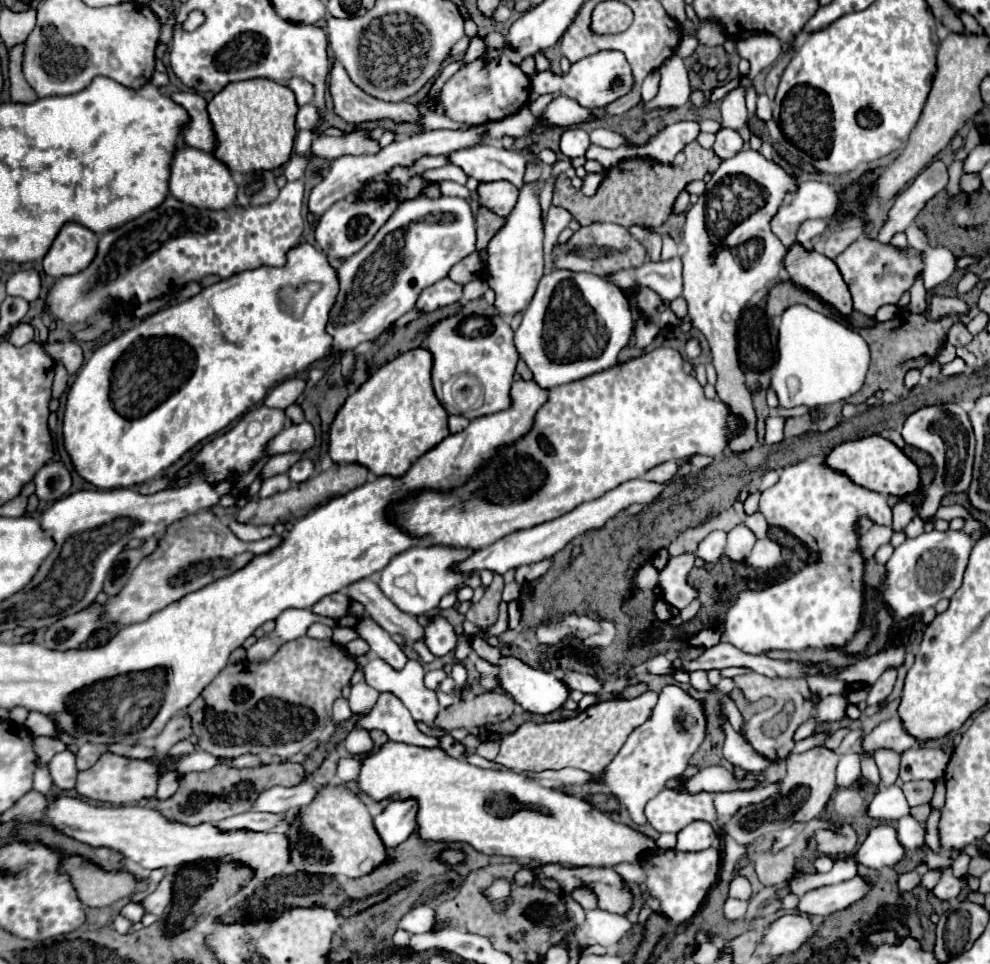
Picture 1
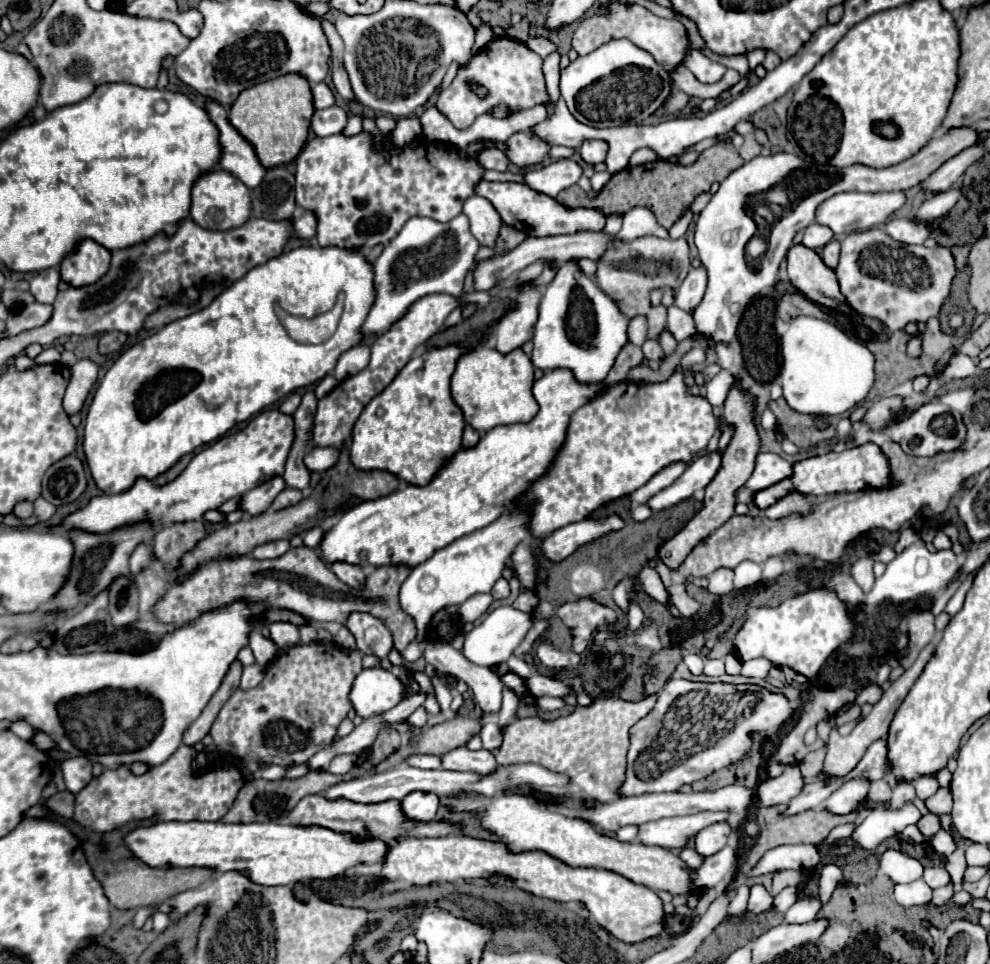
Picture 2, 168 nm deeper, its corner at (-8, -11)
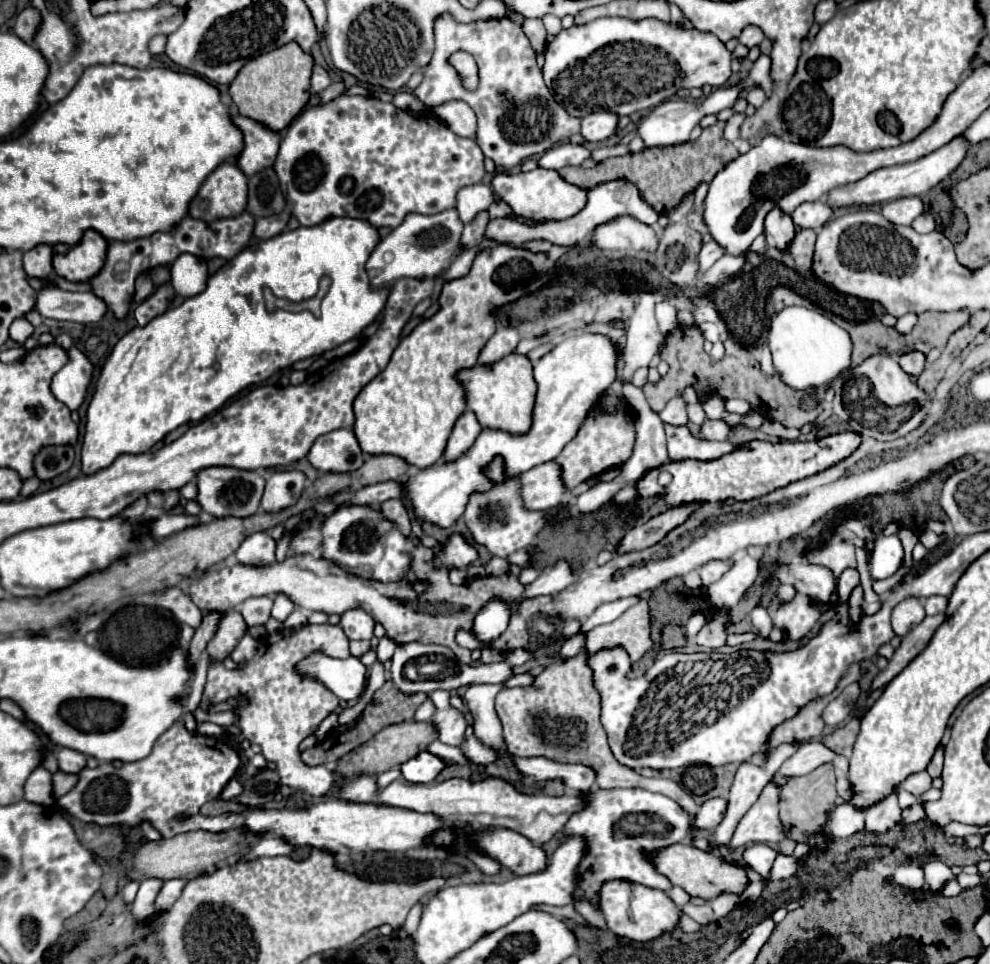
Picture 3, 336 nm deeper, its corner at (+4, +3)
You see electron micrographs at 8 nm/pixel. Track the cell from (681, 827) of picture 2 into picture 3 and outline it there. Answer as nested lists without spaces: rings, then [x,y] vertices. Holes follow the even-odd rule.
[[[590,788],[588,792],[584,792],[584,806],[576,814],[572,814],[566,826],[562,828],[564,836],[580,836],[586,842],[586,852],[576,870],[574,898],[586,900],[596,910],[600,910],[600,886],[610,880],[628,880],[648,888],[670,892],[672,882],[664,878],[660,872],[656,872],[650,858],[656,856],[656,850],[660,848],[684,842],[684,838],[688,836],[688,828],[690,828],[690,816],[672,798],[664,794],[654,794],[640,788],[608,788],[608,790]]]

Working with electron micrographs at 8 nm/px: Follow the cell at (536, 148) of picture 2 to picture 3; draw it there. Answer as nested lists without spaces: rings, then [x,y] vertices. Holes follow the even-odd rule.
[[[440,14],[434,22],[434,38],[436,48],[432,60],[428,62],[426,76],[414,94],[430,108],[436,108],[448,100],[464,100],[478,118],[476,142],[484,156],[494,160],[496,166],[506,170],[520,166],[526,158],[540,156],[554,144],[580,132],[580,118],[570,116],[552,98],[542,80],[530,40],[522,32],[522,26],[514,24],[510,18],[462,24],[450,14]],[[456,50],[468,50],[476,58],[480,78],[476,90],[466,90],[460,74],[448,62],[448,56]]]

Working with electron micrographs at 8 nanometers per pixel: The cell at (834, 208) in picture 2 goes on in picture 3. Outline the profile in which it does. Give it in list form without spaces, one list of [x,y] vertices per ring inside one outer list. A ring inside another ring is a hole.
[[[964,136],[952,138],[952,142],[940,146],[940,150],[934,150],[932,154],[926,154],[924,158],[918,158],[916,162],[906,162],[900,166],[890,166],[890,168],[880,168],[866,178],[858,180],[856,184],[848,184],[844,188],[834,188],[826,196],[826,204],[836,208],[836,206],[848,206],[848,204],[878,204],[878,202],[888,202],[904,196],[920,196],[926,194],[930,188],[938,186],[940,182],[948,180],[952,172],[960,166],[960,162],[966,158],[966,152],[970,150],[970,142]]]

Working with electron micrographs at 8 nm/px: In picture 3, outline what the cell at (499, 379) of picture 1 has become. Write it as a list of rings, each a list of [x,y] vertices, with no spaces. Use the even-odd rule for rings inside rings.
[[[510,354],[510,356],[502,358],[500,362],[496,362],[494,366],[474,366],[474,368],[462,370],[462,372],[458,372],[458,378],[466,388],[468,408],[476,414],[476,418],[482,426],[492,428],[492,430],[508,430],[508,434],[524,434],[524,430],[528,430],[528,426],[532,426],[532,406],[534,406],[534,398],[536,398],[536,380],[532,378],[532,364],[526,356]]]

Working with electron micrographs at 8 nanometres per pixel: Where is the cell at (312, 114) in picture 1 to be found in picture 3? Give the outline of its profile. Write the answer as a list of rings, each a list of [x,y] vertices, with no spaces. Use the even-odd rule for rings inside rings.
[[[334,82],[334,84],[330,84],[330,86],[320,94],[320,102],[322,102],[322,104],[324,104],[324,102],[330,102],[330,100],[334,100],[336,96],[344,94],[344,92],[346,92],[344,82]]]

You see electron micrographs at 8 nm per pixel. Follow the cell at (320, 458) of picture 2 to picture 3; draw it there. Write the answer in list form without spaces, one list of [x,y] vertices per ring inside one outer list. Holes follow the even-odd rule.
[[[334,430],[320,436],[308,452],[312,466],[324,474],[352,472],[364,464],[364,452],[354,436],[354,430]]]

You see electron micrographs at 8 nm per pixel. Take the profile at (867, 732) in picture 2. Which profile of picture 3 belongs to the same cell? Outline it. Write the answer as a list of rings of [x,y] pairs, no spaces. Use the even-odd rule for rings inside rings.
[[[936,614],[936,616],[926,616],[918,626],[914,626],[904,638],[900,648],[894,652],[894,658],[888,662],[886,670],[882,670],[874,682],[872,682],[872,690],[886,686],[896,674],[900,674],[910,660],[914,660],[930,642],[932,634],[938,630],[938,626],[944,622],[944,614]]]

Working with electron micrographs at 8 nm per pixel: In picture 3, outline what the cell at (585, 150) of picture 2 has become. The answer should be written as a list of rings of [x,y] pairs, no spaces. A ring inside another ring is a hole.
[[[612,112],[588,114],[586,118],[582,118],[582,136],[588,142],[602,142],[602,140],[610,138],[612,134],[616,134],[618,120],[620,120],[620,116],[612,114]]]

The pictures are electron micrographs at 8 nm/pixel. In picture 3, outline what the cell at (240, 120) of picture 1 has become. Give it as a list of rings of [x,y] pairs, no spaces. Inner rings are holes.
[[[288,42],[288,46],[280,46],[276,50],[270,50],[268,54],[260,54],[260,58],[250,60],[234,78],[228,92],[242,116],[258,120],[268,128],[280,132],[308,104],[312,66],[314,66],[312,54],[300,50],[296,42]]]

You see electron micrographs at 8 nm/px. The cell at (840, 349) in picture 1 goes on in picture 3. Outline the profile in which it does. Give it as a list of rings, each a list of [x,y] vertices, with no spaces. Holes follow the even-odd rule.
[[[802,306],[784,308],[770,322],[768,346],[774,356],[774,368],[780,372],[782,380],[796,390],[824,386],[850,366],[852,340],[848,332],[836,326],[830,318],[818,314],[816,310]]]

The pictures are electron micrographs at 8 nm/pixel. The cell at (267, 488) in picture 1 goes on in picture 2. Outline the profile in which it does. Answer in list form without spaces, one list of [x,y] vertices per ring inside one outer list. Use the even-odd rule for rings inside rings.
[[[284,488],[276,500],[272,502],[272,510],[280,510],[280,508],[288,508],[292,504],[298,504],[302,500],[302,492],[294,490],[294,488]]]

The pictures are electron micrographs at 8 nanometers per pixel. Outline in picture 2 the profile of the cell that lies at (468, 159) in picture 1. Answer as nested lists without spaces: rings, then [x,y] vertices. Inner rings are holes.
[[[556,160],[538,170],[528,170],[524,174],[524,184],[540,194],[556,198],[558,192],[576,184],[580,176],[582,168],[574,160]]]

